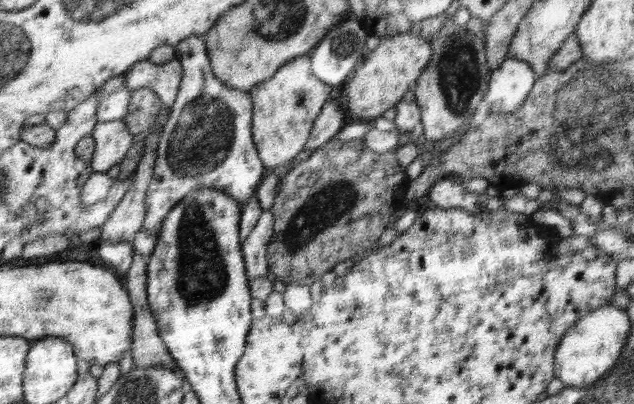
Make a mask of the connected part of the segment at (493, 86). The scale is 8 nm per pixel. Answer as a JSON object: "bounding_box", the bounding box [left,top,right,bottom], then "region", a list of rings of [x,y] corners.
{"bounding_box":[471,57,535,124],"region":[[[509,57],[500,67],[491,70],[486,93],[471,124],[481,123],[488,113],[513,113],[524,103],[534,83],[535,74],[529,63]]]}

